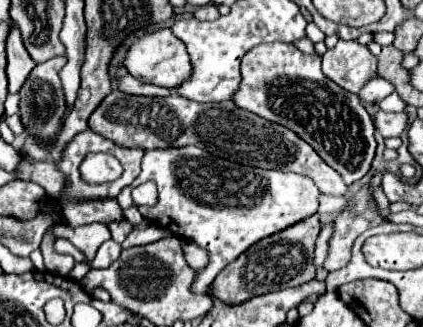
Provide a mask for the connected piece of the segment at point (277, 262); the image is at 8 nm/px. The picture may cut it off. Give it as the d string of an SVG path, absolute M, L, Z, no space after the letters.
M313 215L303 223L287 227L279 235L255 243L255 247L249 247L243 255L239 255L239 259L235 259L235 263L229 263L217 275L215 297L219 297L225 303L241 303L243 299L251 299L251 295L281 291L311 281L315 277L313 249L317 235L319 235L319 215Z

